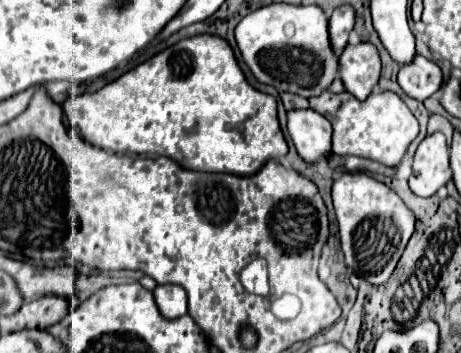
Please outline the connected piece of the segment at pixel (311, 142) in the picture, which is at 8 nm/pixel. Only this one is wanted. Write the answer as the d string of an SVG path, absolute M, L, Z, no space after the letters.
M312 108L288 110L288 132L298 154L310 164L330 152L332 126Z

